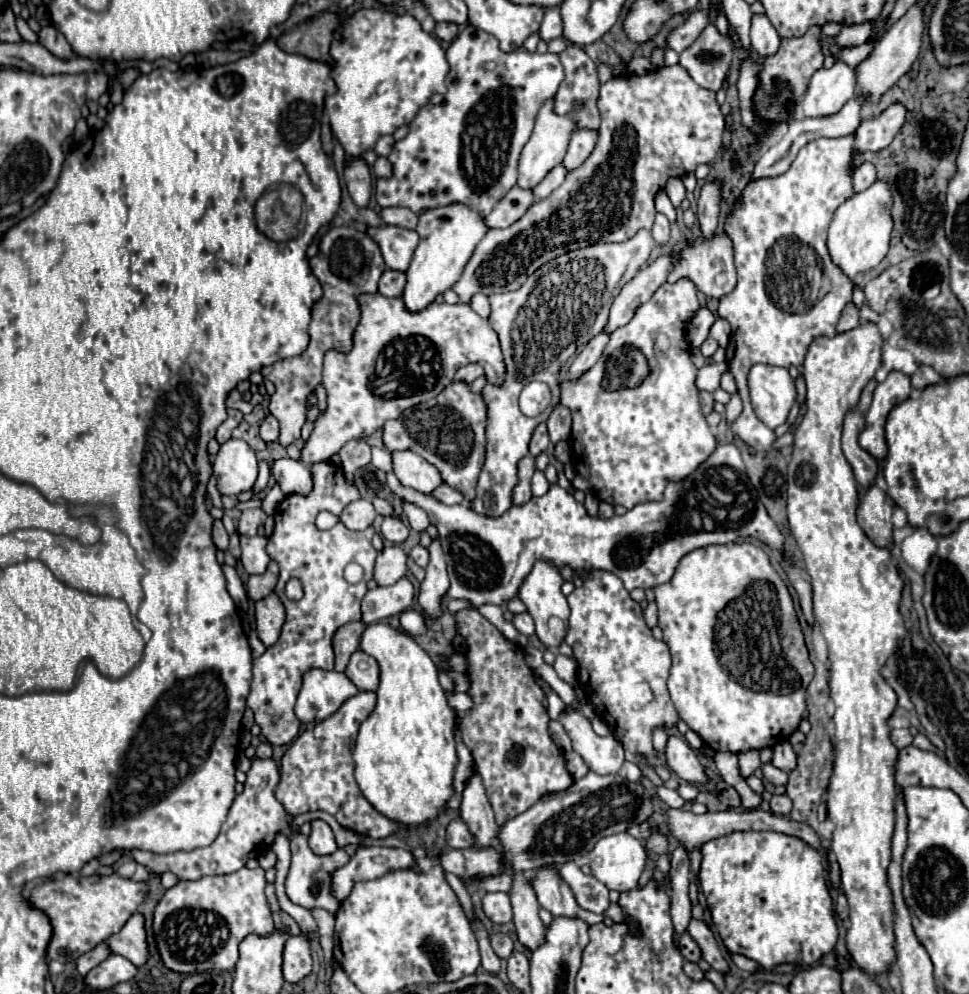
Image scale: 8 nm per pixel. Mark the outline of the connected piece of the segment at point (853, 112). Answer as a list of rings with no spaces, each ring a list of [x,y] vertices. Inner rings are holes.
[[[857,94],[855,98],[851,98],[837,114],[831,114],[831,116],[821,116],[821,118],[793,118],[789,122],[789,126],[775,130],[771,134],[783,134],[777,142],[769,144],[759,162],[755,164],[755,170],[753,170],[753,178],[765,178],[765,176],[777,176],[777,174],[783,174],[785,170],[789,170],[793,158],[797,156],[797,152],[811,140],[817,140],[817,138],[841,138],[841,136],[849,136],[857,130],[857,126],[861,124],[861,108],[867,104],[867,96],[863,94]]]

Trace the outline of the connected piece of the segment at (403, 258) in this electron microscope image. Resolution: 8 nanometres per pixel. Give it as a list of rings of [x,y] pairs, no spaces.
[[[383,226],[383,228],[369,228],[367,234],[381,246],[385,266],[389,270],[405,272],[413,258],[413,250],[417,248],[417,232],[401,230],[399,226]]]

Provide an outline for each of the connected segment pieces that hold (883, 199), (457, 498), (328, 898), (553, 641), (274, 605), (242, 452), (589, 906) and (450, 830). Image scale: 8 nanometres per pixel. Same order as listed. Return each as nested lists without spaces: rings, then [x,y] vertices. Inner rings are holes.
[[[877,180],[873,186],[867,190],[853,194],[849,200],[845,200],[837,212],[835,218],[829,226],[829,238],[827,238],[827,248],[833,264],[847,276],[855,278],[859,274],[869,272],[875,268],[887,254],[889,248],[889,236],[893,230],[893,220],[889,218],[889,186],[885,182]]]
[[[443,484],[441,490],[437,490],[437,494],[433,494],[433,496],[439,502],[445,502],[445,504],[463,504],[465,502],[465,496],[459,490],[455,490],[455,488],[447,486],[447,484]]]
[[[297,832],[291,836],[291,856],[293,856],[291,868],[289,868],[289,874],[285,880],[289,900],[303,908],[322,908],[335,915],[340,903],[329,894],[329,872],[335,866],[345,866],[349,862],[349,854],[343,848],[339,848],[337,852],[333,852],[329,856],[317,856],[311,852],[311,848],[307,844],[307,836]]]
[[[537,560],[533,570],[529,572],[529,576],[523,580],[521,588],[519,588],[519,598],[523,600],[523,604],[527,606],[527,612],[531,614],[531,618],[535,620],[535,630],[537,630],[537,636],[539,640],[547,646],[547,648],[557,648],[559,646],[559,640],[553,636],[549,630],[549,618],[557,617],[560,619],[560,624],[566,625],[561,620],[567,620],[569,618],[569,604],[567,604],[567,598],[563,596],[561,592],[561,586],[563,586],[563,578],[557,570],[555,564],[551,564],[549,560]]]
[[[275,592],[255,604],[255,622],[261,642],[265,646],[273,646],[279,640],[285,624],[285,606]]]
[[[231,438],[221,444],[215,456],[213,472],[217,476],[217,490],[235,498],[241,492],[253,488],[257,480],[257,458],[245,440]]]
[[[572,861],[559,866],[561,878],[571,886],[577,904],[583,910],[595,912],[595,914],[603,914],[609,908],[609,890],[603,882],[599,882],[595,876],[587,876],[579,870],[577,864]]]
[[[459,816],[453,818],[451,824],[447,826],[447,846],[449,844],[451,844],[451,848],[469,848],[469,846],[473,846],[473,836],[471,836],[469,828],[465,826],[465,822]]]

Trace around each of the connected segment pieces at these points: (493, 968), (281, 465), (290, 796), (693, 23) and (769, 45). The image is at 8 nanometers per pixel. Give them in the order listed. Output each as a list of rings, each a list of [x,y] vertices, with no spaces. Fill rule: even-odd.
[[[475,922],[473,930],[475,930],[477,942],[479,942],[479,952],[481,952],[481,966],[483,966],[483,970],[487,970],[489,974],[499,974],[499,970],[501,970],[501,960],[497,958],[497,954],[493,952],[493,948],[491,948],[491,944],[489,944],[489,934],[487,934],[487,930],[483,928],[481,922]]]
[[[293,458],[275,460],[271,466],[271,474],[281,486],[285,496],[291,496],[291,494],[307,496],[313,490],[313,476],[309,470],[305,470],[305,466],[301,466],[299,460],[293,460]]]
[[[357,692],[349,698],[333,716],[301,732],[289,750],[281,758],[281,780],[275,788],[275,798],[283,804],[289,816],[323,810],[329,812],[343,828],[349,828],[361,836],[387,838],[405,826],[377,812],[367,798],[361,794],[355,780],[353,744],[357,738],[359,724],[373,712],[375,692]]]
[[[695,10],[689,14],[689,18],[685,20],[683,26],[675,28],[671,34],[669,34],[669,48],[673,48],[675,52],[683,52],[685,48],[689,48],[697,38],[699,34],[703,32],[703,28],[707,24],[713,24],[723,36],[729,36],[729,22],[727,18],[717,12],[717,10]]]
[[[753,16],[751,22],[751,44],[755,48],[755,52],[759,54],[759,58],[769,58],[773,54],[777,54],[781,38],[777,34],[777,30],[773,28],[773,24],[767,20],[767,16]]]

